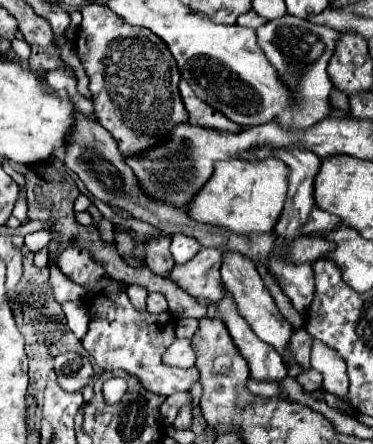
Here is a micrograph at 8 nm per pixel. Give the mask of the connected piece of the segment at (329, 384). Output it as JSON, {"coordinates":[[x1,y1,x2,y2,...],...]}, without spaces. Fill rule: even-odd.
{"coordinates":[[313,339,313,355,311,363,319,365,319,373,323,375,323,389,347,401,347,373,345,361,325,343]]}

